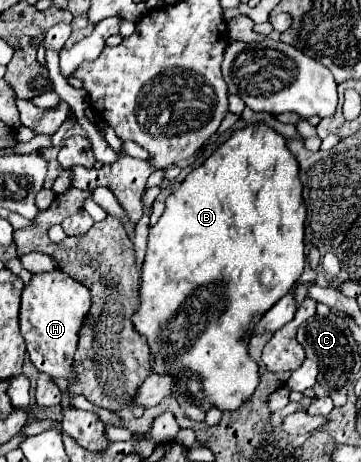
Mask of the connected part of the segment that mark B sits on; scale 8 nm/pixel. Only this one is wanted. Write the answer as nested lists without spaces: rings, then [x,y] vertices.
[[[253,123],[241,131],[235,131],[223,145],[213,151],[209,159],[197,169],[193,169],[187,179],[181,183],[177,191],[173,191],[167,197],[167,207],[159,221],[149,227],[149,241],[147,241],[147,253],[141,267],[141,283],[139,283],[139,307],[135,309],[131,321],[139,335],[147,339],[147,345],[151,349],[151,367],[157,375],[169,375],[175,381],[171,395],[187,395],[195,401],[197,407],[203,411],[209,411],[211,407],[217,407],[219,411],[235,411],[245,401],[249,401],[259,385],[259,371],[257,363],[247,353],[247,333],[253,329],[253,325],[259,321],[259,317],[265,315],[301,277],[305,267],[305,243],[303,243],[303,225],[305,225],[305,205],[301,195],[301,181],[299,181],[299,165],[295,157],[285,147],[285,139],[275,133],[273,129],[265,127],[263,123]]]

